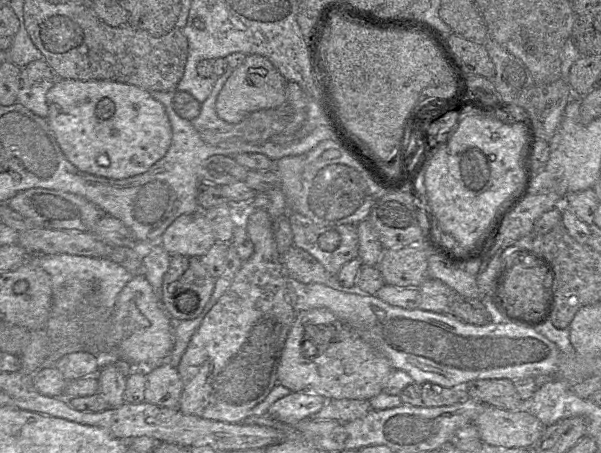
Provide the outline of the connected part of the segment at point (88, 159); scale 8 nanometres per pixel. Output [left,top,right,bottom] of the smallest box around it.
[47,79,172,179]

